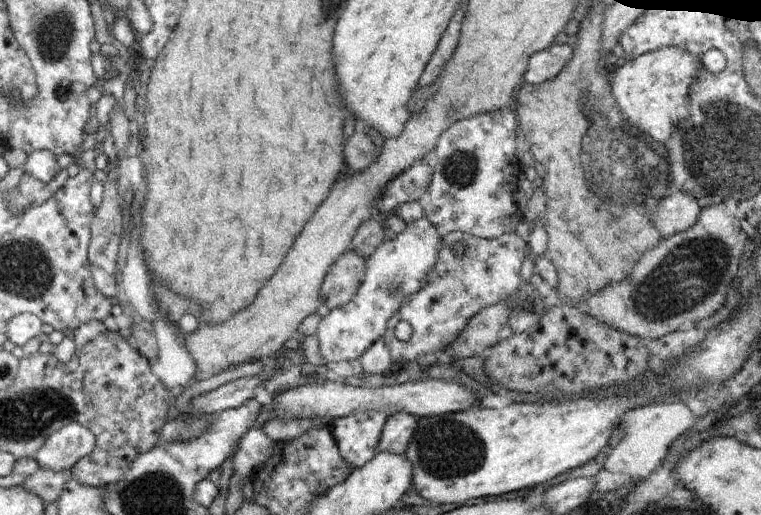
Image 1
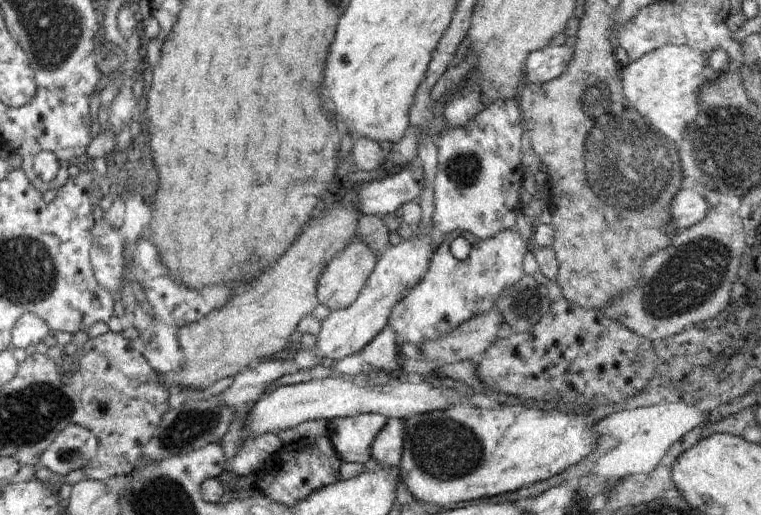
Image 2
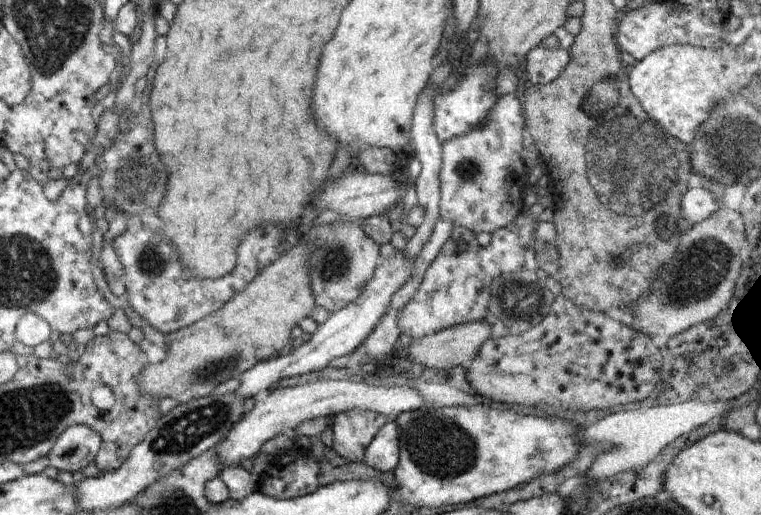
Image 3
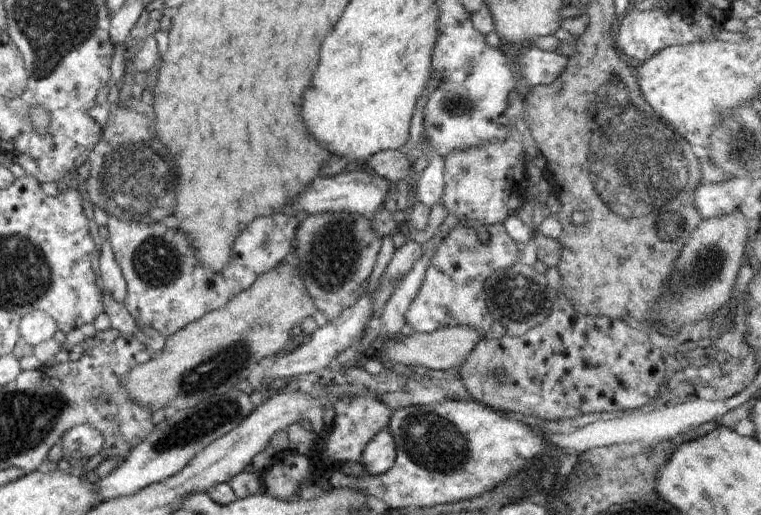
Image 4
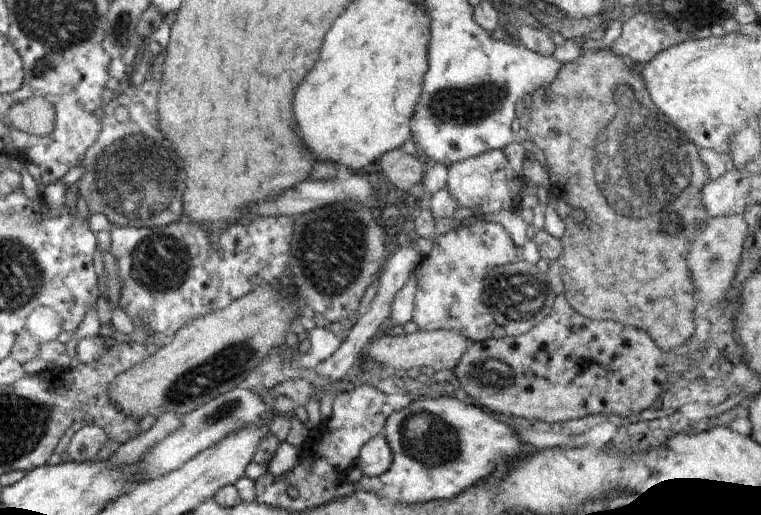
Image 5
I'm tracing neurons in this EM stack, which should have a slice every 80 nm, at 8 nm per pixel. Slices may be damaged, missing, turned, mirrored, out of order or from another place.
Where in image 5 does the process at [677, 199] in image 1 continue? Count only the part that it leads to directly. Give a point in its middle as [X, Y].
[727, 196]

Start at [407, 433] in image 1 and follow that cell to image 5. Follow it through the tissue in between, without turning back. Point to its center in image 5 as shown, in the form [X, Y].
[375, 458]

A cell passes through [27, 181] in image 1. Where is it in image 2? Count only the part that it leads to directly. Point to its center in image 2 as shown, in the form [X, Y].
[57, 21]

